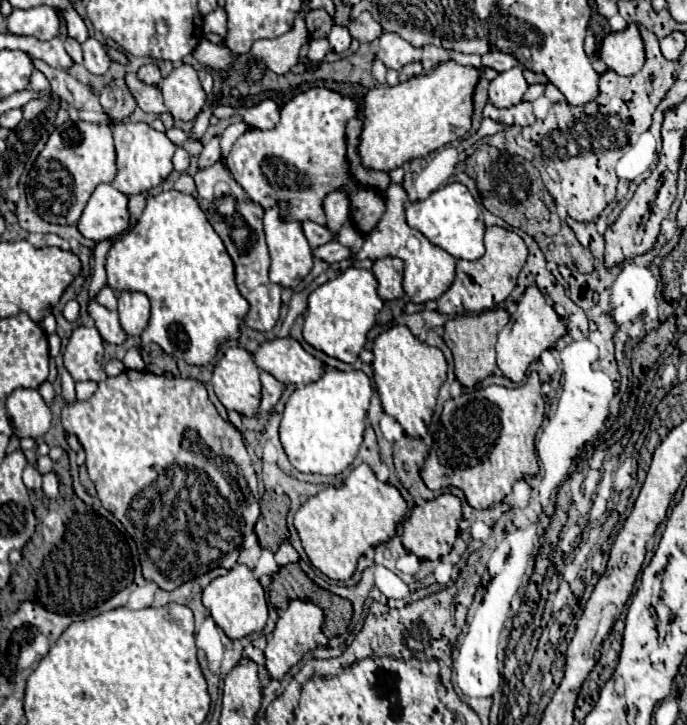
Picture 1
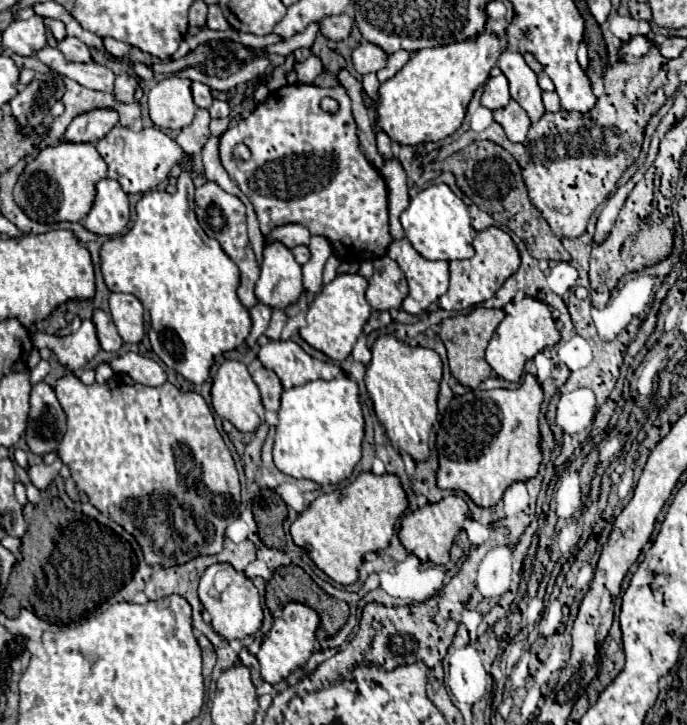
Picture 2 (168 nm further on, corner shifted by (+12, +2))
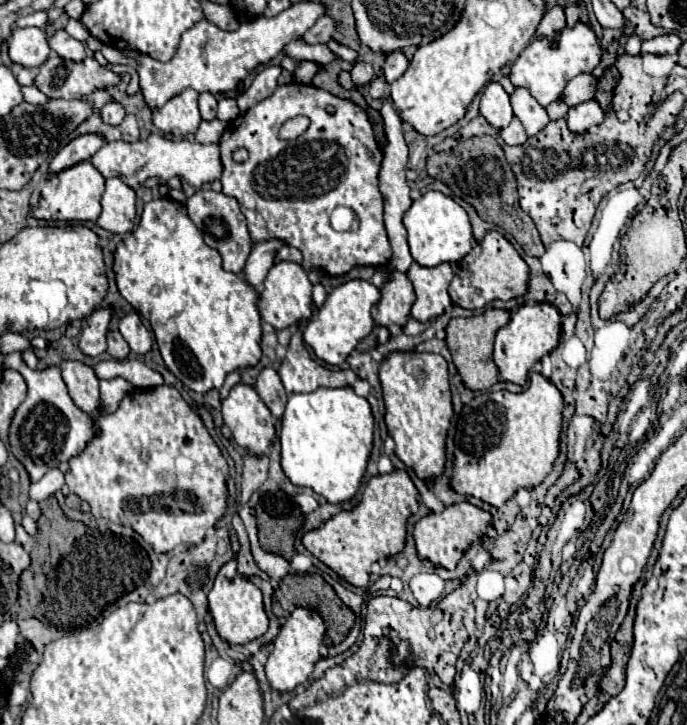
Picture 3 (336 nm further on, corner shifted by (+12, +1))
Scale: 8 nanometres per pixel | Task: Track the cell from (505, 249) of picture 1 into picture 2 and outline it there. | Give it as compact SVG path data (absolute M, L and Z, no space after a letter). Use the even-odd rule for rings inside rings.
M490 226L486 230L480 230L474 236L474 250L476 250L474 258L450 262L450 288L436 302L442 310L460 312L460 310L466 310L466 308L472 308L480 302L490 300L500 290L504 280L508 276L512 276L516 272L516 268L520 266L520 256L518 256L514 240L500 228Z

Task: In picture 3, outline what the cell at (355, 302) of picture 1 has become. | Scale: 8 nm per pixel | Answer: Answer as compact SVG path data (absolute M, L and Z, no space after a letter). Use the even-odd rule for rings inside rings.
M354 279L330 291L326 303L316 313L316 319L310 321L302 331L302 341L316 351L316 357L330 363L340 365L346 357L356 349L356 345L372 331L374 321L370 317L372 307L380 301L380 289L370 281Z

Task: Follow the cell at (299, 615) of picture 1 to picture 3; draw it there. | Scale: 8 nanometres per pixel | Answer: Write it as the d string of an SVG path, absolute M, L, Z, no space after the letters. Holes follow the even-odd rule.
M296 607L290 617L286 619L286 623L282 625L276 641L272 643L272 653L268 655L266 661L266 677L270 681L270 687L284 693L284 691L292 691L298 685L302 685L310 673L314 671L316 661L320 659L320 643L324 637L324 621L322 617L312 611L312 609L304 609L304 607Z

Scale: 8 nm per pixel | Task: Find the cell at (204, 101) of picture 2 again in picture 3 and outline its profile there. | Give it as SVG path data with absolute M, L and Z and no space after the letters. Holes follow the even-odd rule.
M202 93L200 99L198 99L198 105L200 105L200 113L202 113L202 119L204 119L204 121L216 119L216 105L218 105L218 103L216 103L214 95Z

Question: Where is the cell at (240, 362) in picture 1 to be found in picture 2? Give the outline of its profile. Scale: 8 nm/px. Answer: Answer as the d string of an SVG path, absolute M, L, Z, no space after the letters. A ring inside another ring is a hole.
M224 360L216 370L210 396L212 396L212 406L214 406L216 414L220 418L230 420L240 432L254 432L256 426L264 420L264 406L260 404L258 386L254 384L254 380L252 380L250 372L246 370L244 362Z

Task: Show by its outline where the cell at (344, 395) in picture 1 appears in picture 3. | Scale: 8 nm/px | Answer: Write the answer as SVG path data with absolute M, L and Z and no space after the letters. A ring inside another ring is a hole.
M320 387L314 393L296 393L290 395L282 417L282 433L280 433L282 469L294 485L310 487L314 493L326 497L328 503L346 503L358 493L372 451L372 441L374 441L374 417L370 411L370 403L364 397L358 397L354 389Z

